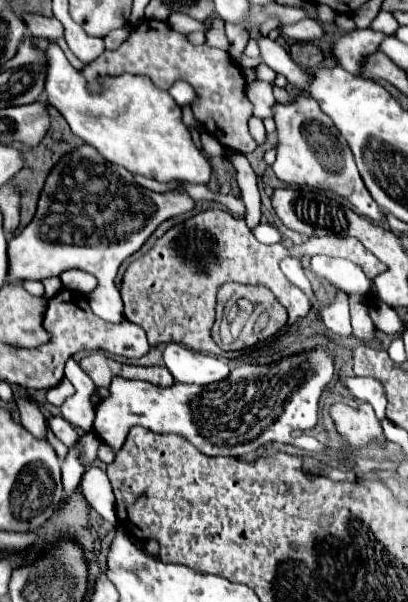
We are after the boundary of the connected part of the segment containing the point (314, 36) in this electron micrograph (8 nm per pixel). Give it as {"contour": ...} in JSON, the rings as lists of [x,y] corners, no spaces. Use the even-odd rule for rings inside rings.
{"contour":[[[309,18],[295,22],[295,24],[281,26],[281,32],[285,38],[293,42],[317,42],[325,34],[323,28],[315,20],[309,20]]]}

